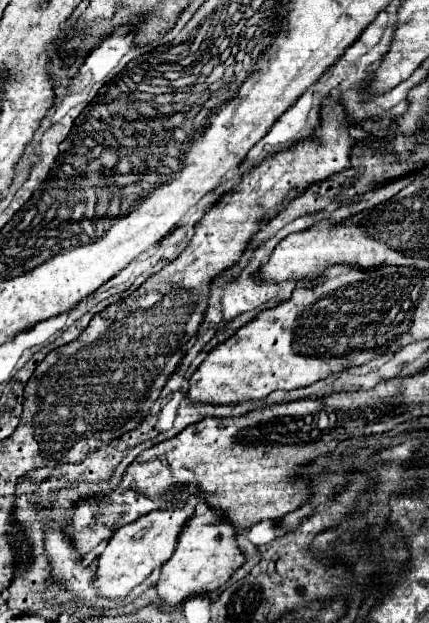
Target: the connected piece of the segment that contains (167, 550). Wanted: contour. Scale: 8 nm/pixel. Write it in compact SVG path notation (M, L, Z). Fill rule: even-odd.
M193 494L185 502L169 502L161 510L153 510L141 518L137 518L131 524L121 526L111 540L107 542L103 554L99 556L99 570L95 586L105 598L123 600L131 588L141 584L157 566L161 566L169 556L173 556L177 546L177 536L181 534L187 520L195 516L195 510L199 504L205 502L203 494Z

